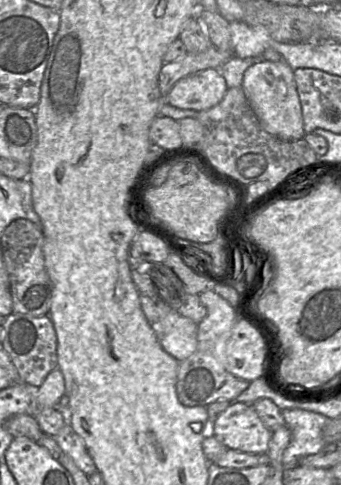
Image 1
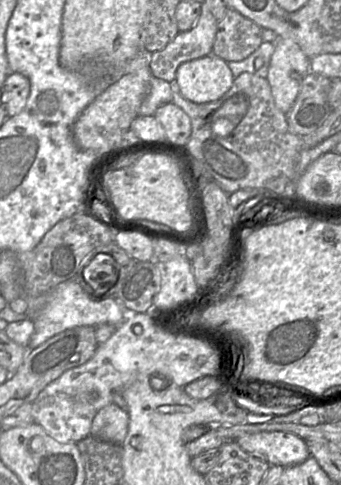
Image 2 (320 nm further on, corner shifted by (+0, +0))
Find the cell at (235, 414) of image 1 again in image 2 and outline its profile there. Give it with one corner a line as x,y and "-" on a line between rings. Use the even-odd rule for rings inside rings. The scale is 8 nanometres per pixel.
290,432
249,433
237,438
236,442
243,450
270,465
287,467
301,463
310,457
306,441

